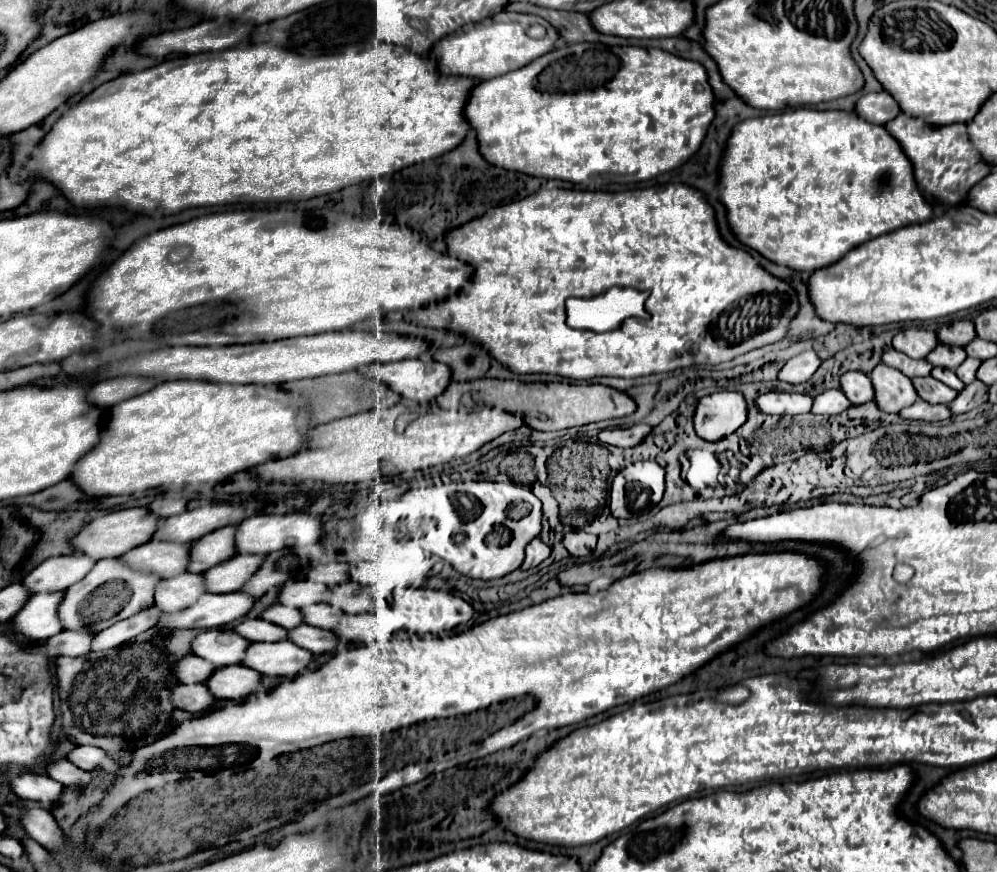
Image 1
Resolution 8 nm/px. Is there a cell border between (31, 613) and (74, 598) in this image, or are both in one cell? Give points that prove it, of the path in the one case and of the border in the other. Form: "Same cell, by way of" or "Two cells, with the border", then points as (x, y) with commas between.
Two cells, with the border (64, 630), (63, 624), (59, 619), (58, 610), (59, 605), (61, 605), (61, 601), (63, 601), (63, 599), (65, 598), (66, 591)

